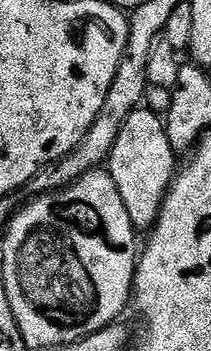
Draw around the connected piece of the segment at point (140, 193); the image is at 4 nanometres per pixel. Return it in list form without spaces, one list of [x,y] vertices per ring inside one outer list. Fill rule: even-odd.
[[[150,108],[134,110],[121,124],[121,136],[113,144],[113,152],[108,156],[105,169],[110,174],[117,192],[121,192],[121,201],[133,220],[136,231],[147,232],[159,219],[167,191],[175,181],[177,155],[173,144],[169,144],[169,132],[166,121]]]

